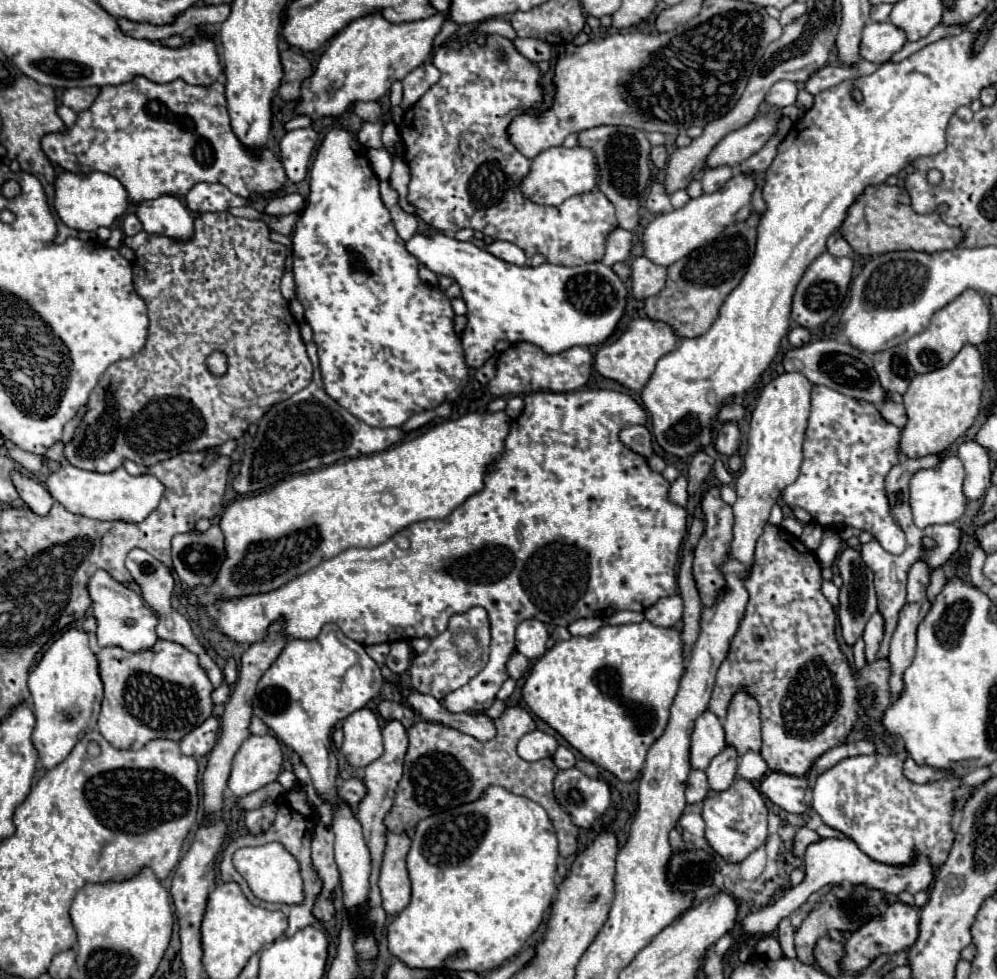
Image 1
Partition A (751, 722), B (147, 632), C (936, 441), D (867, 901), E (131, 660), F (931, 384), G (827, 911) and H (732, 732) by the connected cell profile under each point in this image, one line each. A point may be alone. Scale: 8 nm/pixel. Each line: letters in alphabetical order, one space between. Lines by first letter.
A H
B
C F
D G
E

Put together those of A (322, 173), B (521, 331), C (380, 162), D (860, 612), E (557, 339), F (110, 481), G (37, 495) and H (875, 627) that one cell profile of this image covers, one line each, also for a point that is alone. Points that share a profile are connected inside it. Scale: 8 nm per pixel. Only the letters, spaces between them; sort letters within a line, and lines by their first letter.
A
B E
C
D
F
G
H

